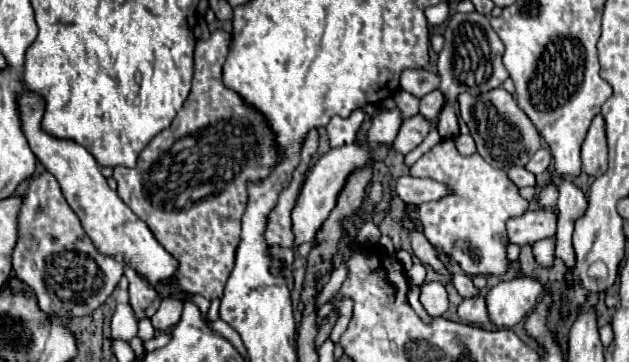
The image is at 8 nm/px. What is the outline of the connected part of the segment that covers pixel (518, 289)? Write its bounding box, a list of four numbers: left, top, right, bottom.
[486,278,544,328]

